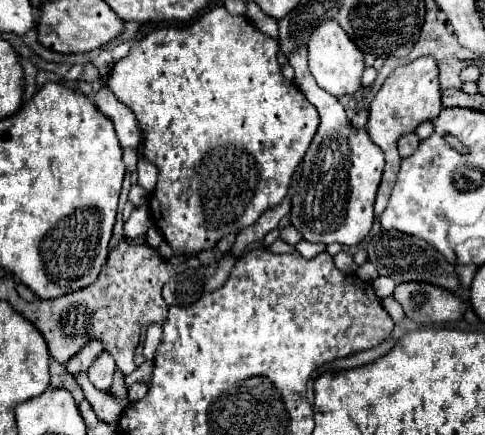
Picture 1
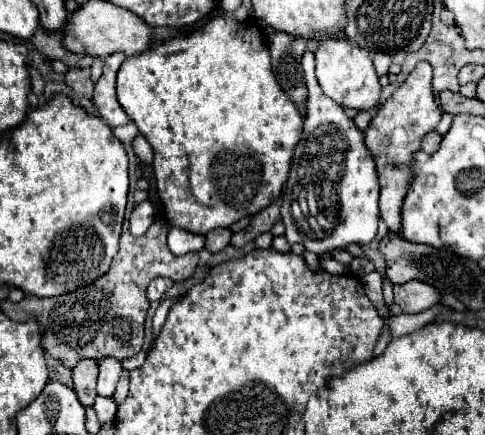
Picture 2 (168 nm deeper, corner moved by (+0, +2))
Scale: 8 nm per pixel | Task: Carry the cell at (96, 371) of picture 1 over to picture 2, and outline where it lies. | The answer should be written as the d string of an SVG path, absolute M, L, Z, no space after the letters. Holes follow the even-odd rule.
M105 358L99 362L99 382L97 382L97 394L111 398L115 392L115 386L121 376L121 362L113 358Z

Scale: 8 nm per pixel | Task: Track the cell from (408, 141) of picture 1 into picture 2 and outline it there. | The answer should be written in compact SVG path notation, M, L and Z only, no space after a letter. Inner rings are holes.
M431 132L431 134L427 134L425 138L423 138L423 152L427 152L427 154L433 154L433 152L437 152L437 148L439 148L439 144L441 144L441 134L439 132Z

